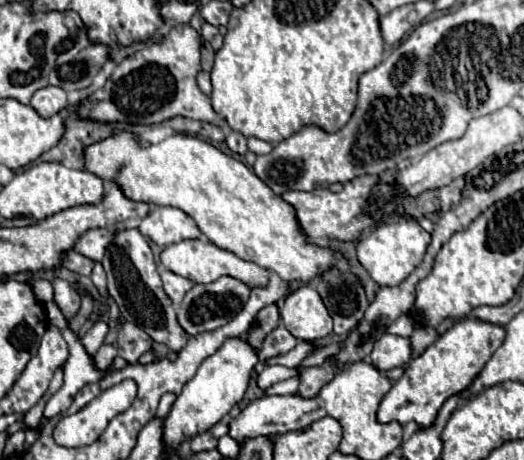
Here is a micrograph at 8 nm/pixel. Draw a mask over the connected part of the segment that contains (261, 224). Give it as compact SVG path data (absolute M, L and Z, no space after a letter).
M115 130L105 140L93 142L83 150L85 170L93 172L103 180L113 180L119 184L121 192L137 202L147 202L155 206L175 206L183 210L187 216L195 220L199 230L219 248L225 248L237 254L243 260L255 262L261 268L277 272L283 280L293 282L309 282L313 276L321 274L339 258L339 254L331 252L329 248L319 248L301 234L295 218L293 206L289 206L281 196L277 196L255 172L251 172L241 160L223 154L215 146L189 136L189 134L173 134L167 140L151 146L141 146L139 138L133 132Z

